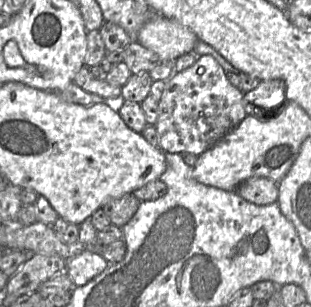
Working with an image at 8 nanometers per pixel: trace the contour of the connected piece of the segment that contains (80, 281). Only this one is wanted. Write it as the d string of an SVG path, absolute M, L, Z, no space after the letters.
M98 250L84 251L66 260L66 272L74 286L82 286L103 272L109 263Z

